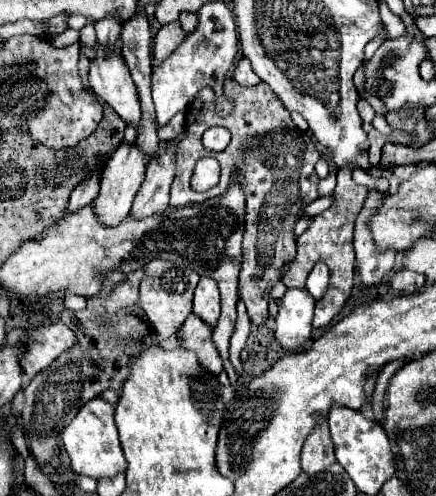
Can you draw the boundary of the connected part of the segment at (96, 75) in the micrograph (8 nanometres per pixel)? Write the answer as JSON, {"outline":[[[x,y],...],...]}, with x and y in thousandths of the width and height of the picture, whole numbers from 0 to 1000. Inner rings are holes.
{"outline":[[[273,99],[255,111],[232,107],[232,115],[209,123],[204,167],[218,192],[241,200],[241,208],[255,212],[291,252],[319,248],[323,240],[319,196],[310,183],[310,167],[300,167],[300,151],[291,143],[291,131],[282,127]]]}

